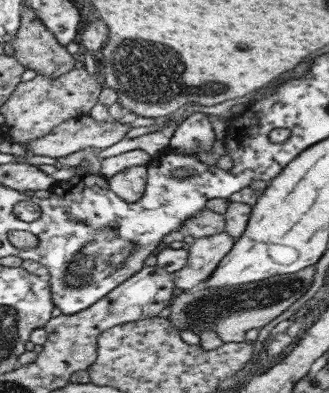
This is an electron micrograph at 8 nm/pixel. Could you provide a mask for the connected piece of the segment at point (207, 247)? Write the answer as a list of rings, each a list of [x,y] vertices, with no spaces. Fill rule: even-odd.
[[[224,231],[194,240],[187,250],[186,263],[178,271],[170,273],[177,293],[189,292],[200,286],[216,268],[222,256],[231,249],[233,242]]]

